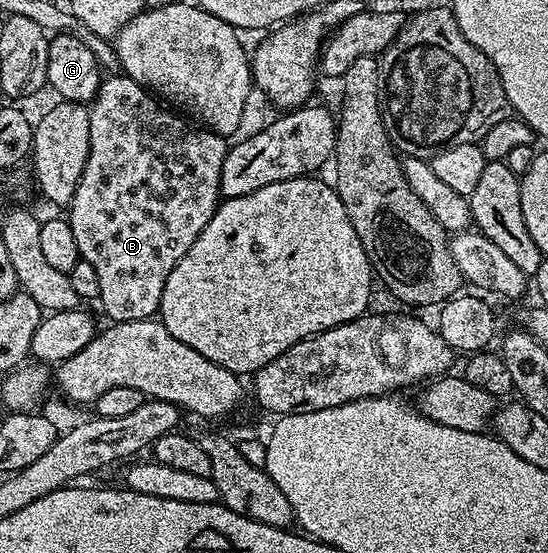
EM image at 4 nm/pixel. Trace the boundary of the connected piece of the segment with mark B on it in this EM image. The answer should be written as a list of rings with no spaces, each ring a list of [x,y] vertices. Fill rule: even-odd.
[[[121,72],[103,77],[102,83],[98,86],[98,94],[94,97],[93,102],[89,103],[88,109],[90,111],[90,151],[84,172],[80,176],[80,184],[76,184],[76,192],[68,207],[68,221],[72,228],[72,236],[76,239],[78,256],[81,261],[92,264],[92,268],[100,280],[97,301],[102,302],[102,310],[110,317],[111,323],[154,318],[162,305],[164,284],[168,280],[172,268],[176,268],[176,264],[180,264],[184,252],[188,252],[188,248],[192,248],[192,244],[196,244],[196,236],[200,236],[200,232],[204,232],[204,224],[208,224],[208,220],[212,220],[212,216],[218,208],[220,172],[224,168],[228,142],[223,135],[216,134],[209,128],[193,130],[189,126],[191,123],[185,117],[179,116],[173,109],[167,108],[145,86],[141,86],[136,80],[127,78]]]

